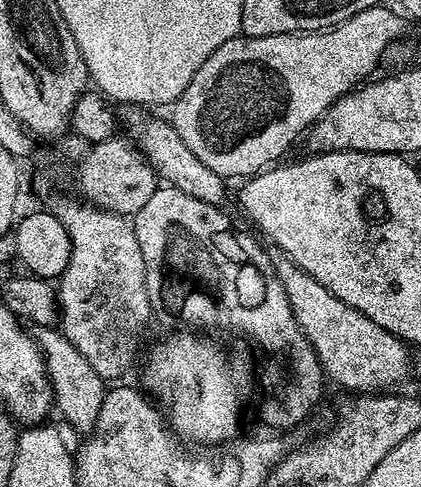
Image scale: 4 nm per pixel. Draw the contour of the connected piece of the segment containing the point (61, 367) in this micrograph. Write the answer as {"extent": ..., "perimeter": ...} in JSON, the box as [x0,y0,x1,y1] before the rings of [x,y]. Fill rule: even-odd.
{"extent":[35,327,107,435],"perimeter":[[[41,327],[36,330],[35,340],[41,348],[41,357],[45,361],[45,370],[53,388],[53,404],[56,412],[73,429],[78,429],[81,435],[92,430],[95,419],[99,419],[99,407],[103,407],[103,399],[107,392],[106,382],[95,375],[91,363],[75,351],[75,347],[57,327]]]}

